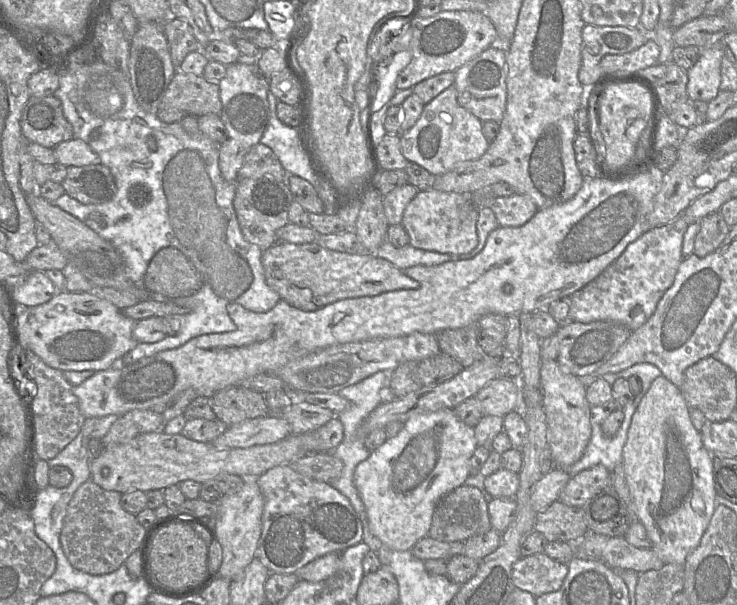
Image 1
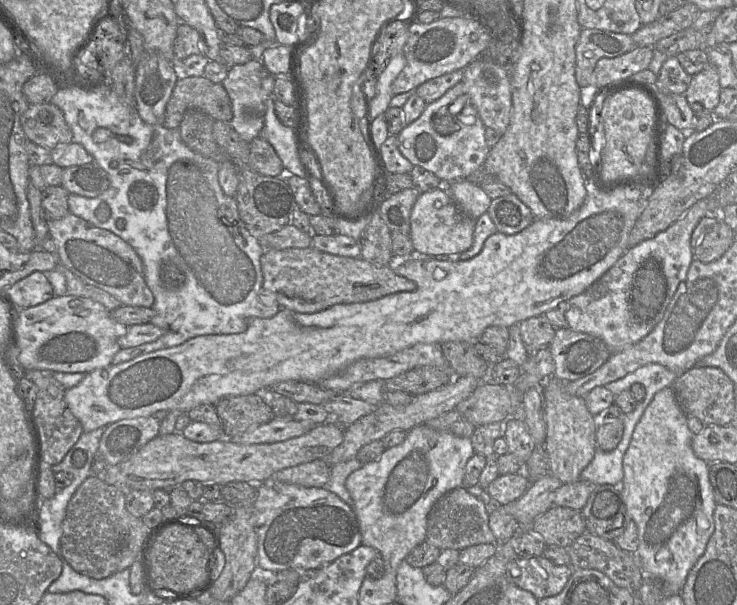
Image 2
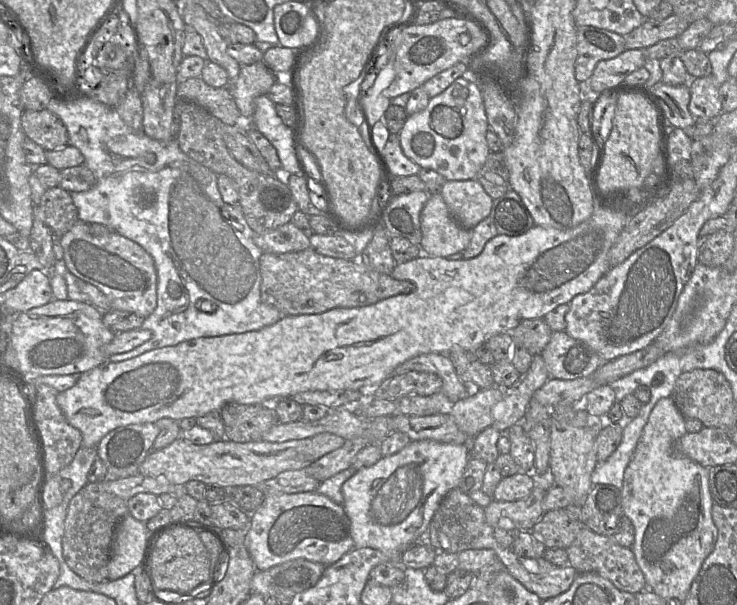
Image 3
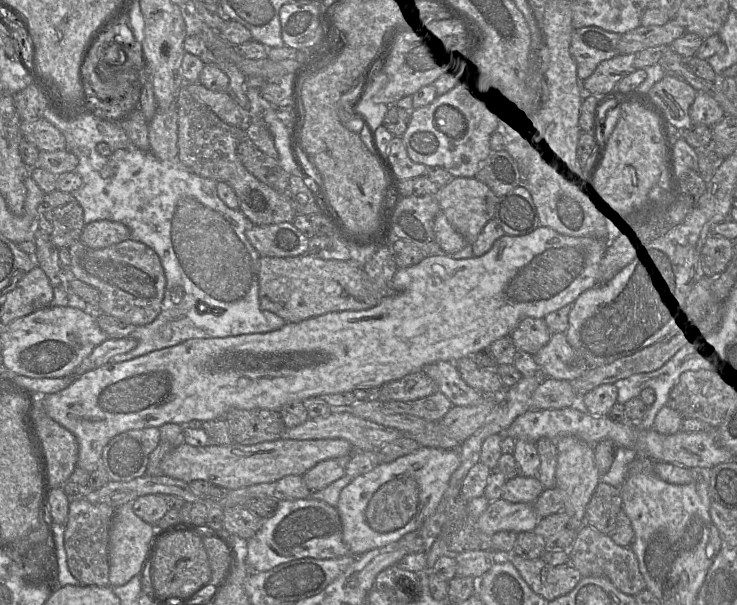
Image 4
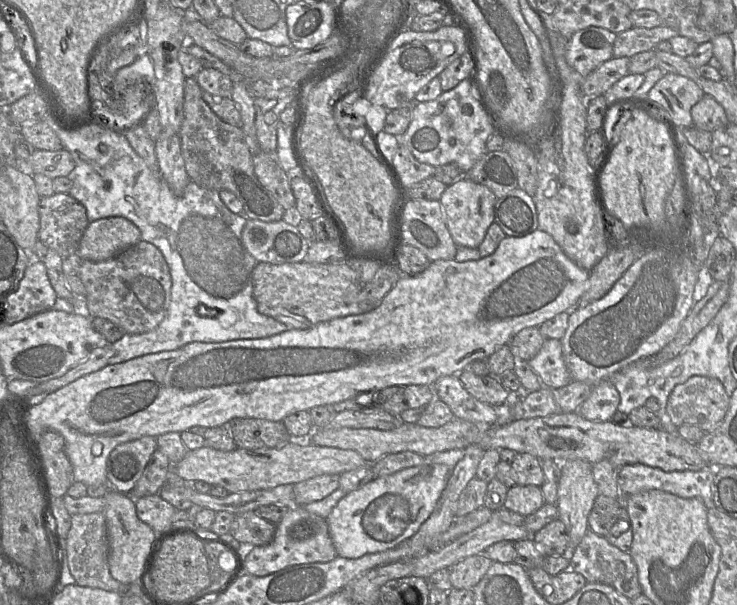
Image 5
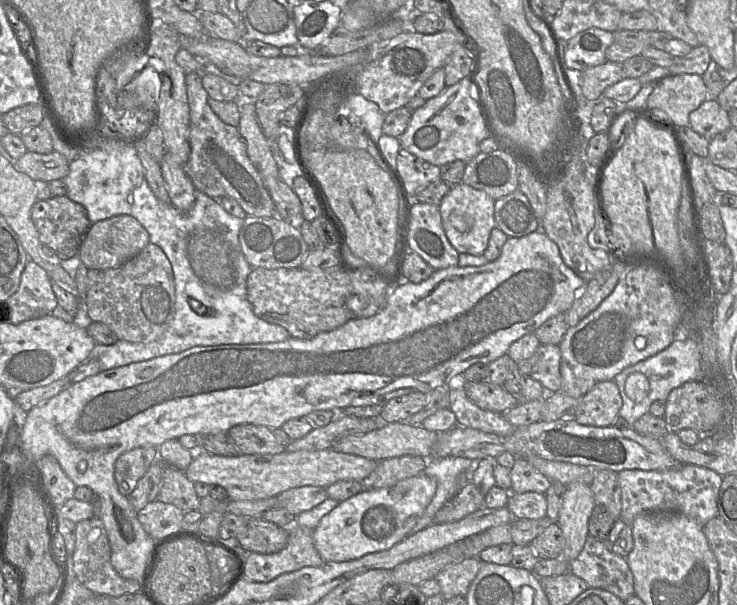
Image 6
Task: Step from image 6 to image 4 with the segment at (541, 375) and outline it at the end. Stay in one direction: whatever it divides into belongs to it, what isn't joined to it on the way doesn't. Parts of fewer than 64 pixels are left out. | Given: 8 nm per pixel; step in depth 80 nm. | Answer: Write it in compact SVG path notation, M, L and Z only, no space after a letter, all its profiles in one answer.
M555 333L549 342L534 356L544 377L572 382L590 367L568 343L565 333Z

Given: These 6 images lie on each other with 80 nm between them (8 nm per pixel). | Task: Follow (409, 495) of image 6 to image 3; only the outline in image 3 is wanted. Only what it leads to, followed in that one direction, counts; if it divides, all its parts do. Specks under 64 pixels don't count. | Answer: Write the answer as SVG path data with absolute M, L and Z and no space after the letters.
M411 441L399 452L354 473L342 486L342 506L350 520L354 547L380 550L390 558L388 563L400 565L403 552L421 539L443 498L458 488L471 457L468 444Z

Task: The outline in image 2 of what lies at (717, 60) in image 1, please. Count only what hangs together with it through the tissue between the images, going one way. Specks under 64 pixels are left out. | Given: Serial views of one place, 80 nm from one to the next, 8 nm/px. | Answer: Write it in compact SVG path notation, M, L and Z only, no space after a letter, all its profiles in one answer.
M709 63L702 71L691 77L685 96L694 113L713 112L719 103L720 92L718 70Z

